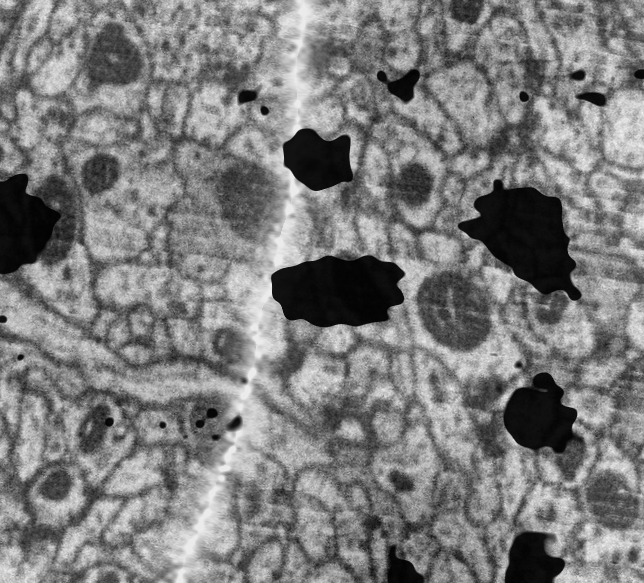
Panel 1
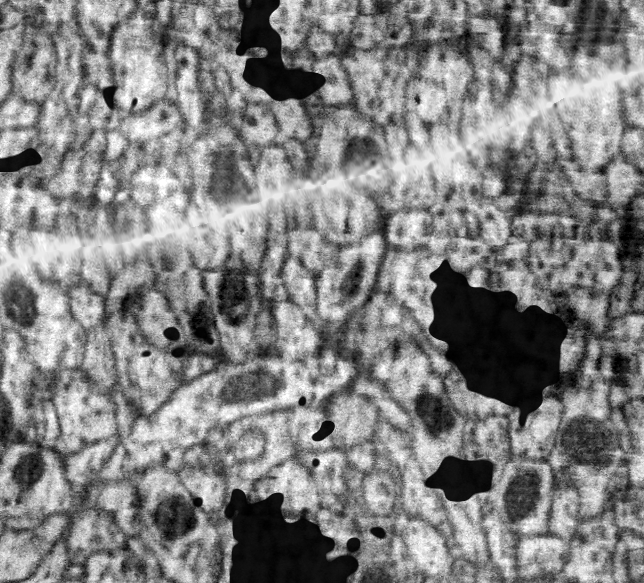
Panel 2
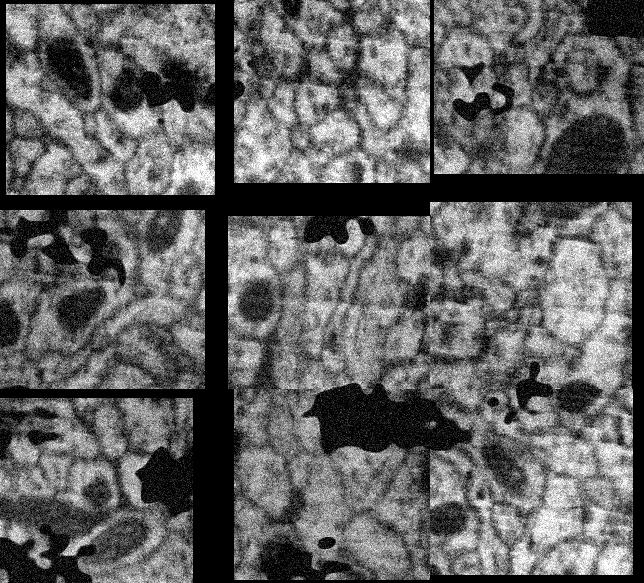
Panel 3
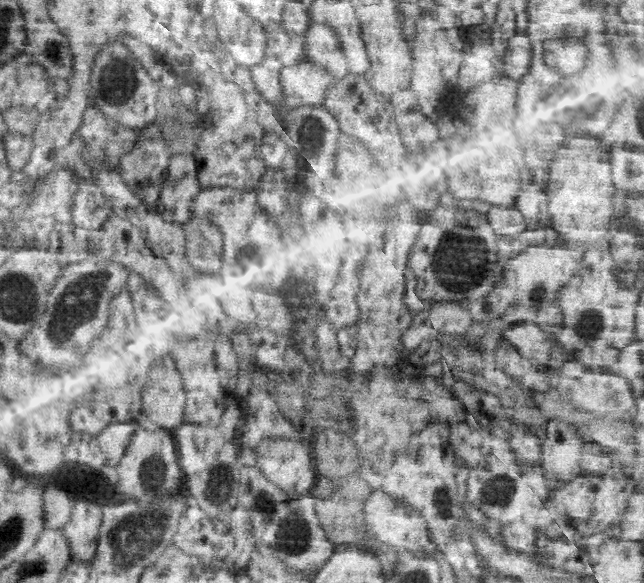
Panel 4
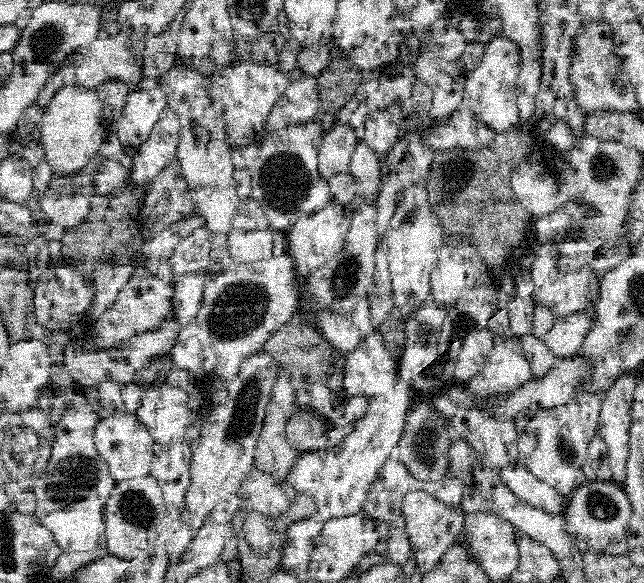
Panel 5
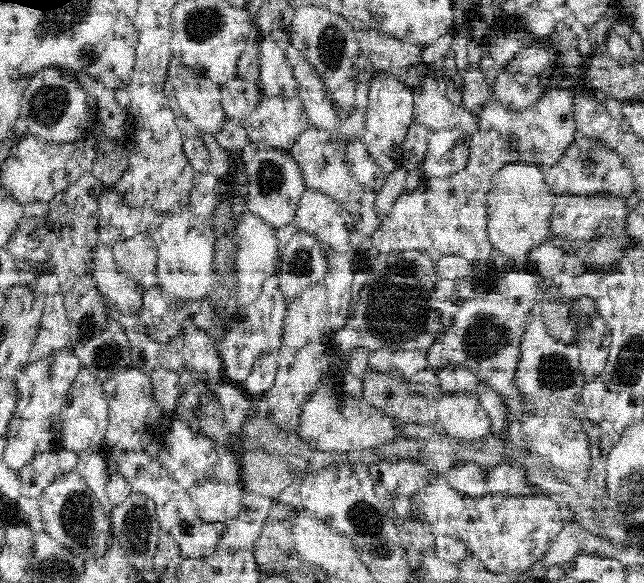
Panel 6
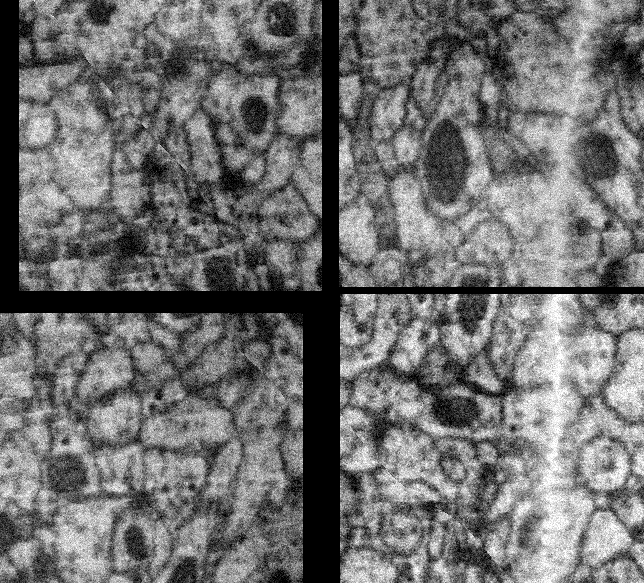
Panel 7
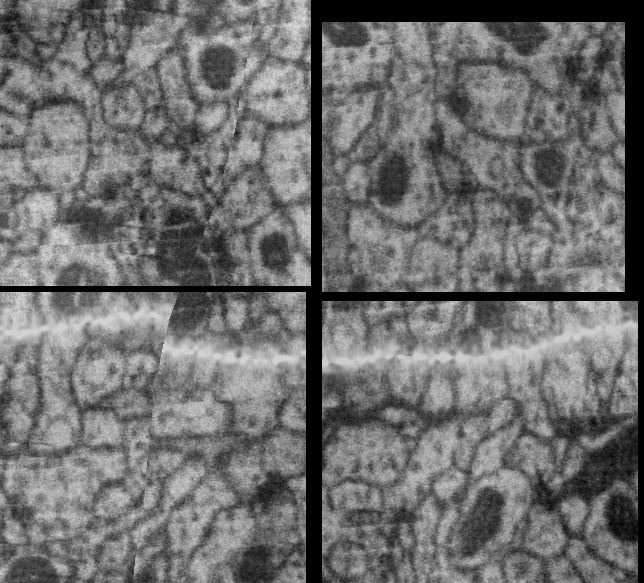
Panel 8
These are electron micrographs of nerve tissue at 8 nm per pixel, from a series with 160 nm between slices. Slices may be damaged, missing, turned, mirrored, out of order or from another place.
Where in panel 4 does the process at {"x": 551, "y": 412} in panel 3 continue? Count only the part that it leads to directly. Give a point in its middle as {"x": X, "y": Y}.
{"x": 535, "y": 344}

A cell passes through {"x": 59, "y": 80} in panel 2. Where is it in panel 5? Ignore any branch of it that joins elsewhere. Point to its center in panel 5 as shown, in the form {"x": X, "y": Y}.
{"x": 619, "y": 0}

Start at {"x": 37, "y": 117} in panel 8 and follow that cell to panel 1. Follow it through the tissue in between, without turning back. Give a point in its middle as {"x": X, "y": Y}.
{"x": 630, "y": 123}

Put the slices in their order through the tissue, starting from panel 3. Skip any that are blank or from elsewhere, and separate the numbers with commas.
3, 4, 6, 8, 7, 2, 5, 1

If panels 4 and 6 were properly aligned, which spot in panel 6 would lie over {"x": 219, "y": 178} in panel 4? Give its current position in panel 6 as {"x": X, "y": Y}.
{"x": 149, "y": 196}

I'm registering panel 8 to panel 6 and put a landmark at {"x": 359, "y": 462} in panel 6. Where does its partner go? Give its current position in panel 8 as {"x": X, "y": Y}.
{"x": 199, "y": 448}

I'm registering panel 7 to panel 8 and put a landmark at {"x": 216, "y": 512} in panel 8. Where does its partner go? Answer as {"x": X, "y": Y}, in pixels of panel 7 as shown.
{"x": 243, "y": 521}

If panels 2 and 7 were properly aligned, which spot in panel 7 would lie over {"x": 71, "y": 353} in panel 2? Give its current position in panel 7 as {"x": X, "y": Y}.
{"x": 626, "y": 389}

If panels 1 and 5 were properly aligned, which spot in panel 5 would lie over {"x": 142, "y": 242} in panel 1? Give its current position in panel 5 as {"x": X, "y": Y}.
{"x": 551, "y": 234}

